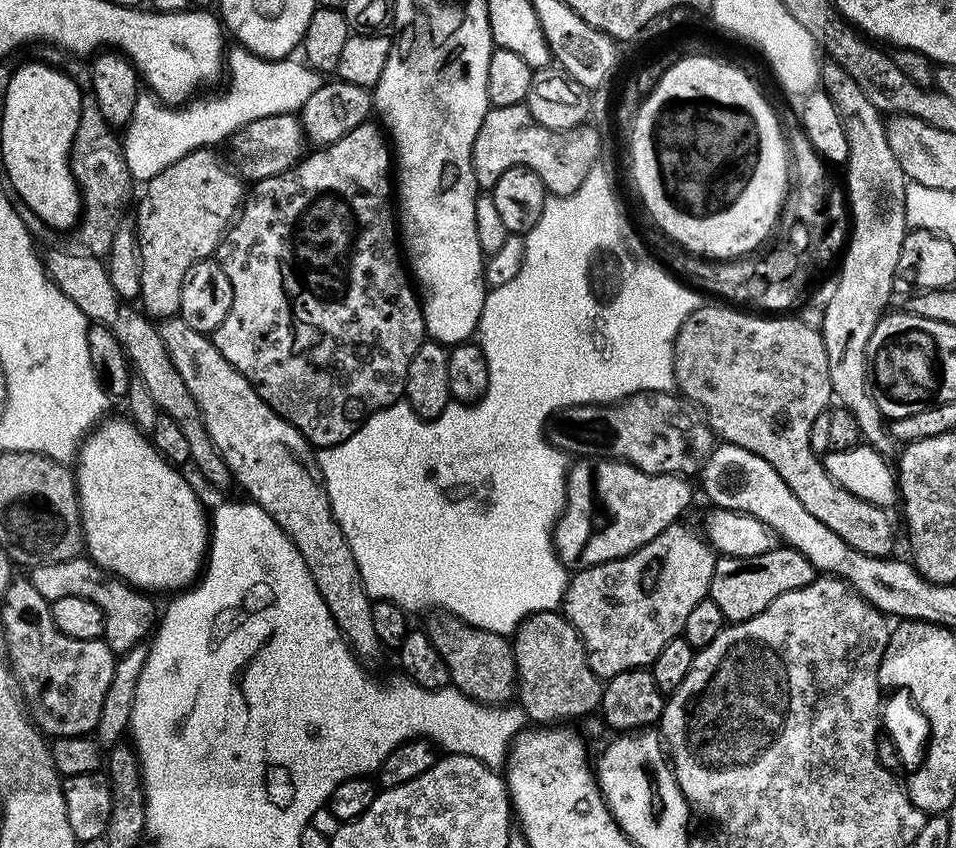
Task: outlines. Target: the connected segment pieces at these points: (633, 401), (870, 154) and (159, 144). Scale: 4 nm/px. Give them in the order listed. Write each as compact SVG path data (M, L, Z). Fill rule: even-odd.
M640 392L611 406L564 408L548 421L546 439L576 458L621 460L650 474L683 474L688 478L699 473L714 447L714 433L704 413L692 401L672 392Z
M831 62L821 63L820 84L830 102L834 102L834 110L838 110L842 130L846 130L846 200L850 205L850 235L843 249L844 265L840 268L836 293L829 298L818 327L826 346L833 397L839 407L854 414L863 443L891 457L894 447L892 434L886 417L872 397L868 375L868 343L870 334L874 334L874 326L878 326L881 316L889 307L888 299L894 296L894 270L898 266L898 253L902 251L904 234L909 231L906 222L906 177L902 166L898 166L894 158L894 150L890 150L885 117L874 106L874 102L862 94L862 86L858 86L858 82L846 74L843 66Z
M236 46L233 49L226 56L228 85L217 96L201 95L183 106L165 106L155 96L141 94L134 106L134 114L122 132L124 161L133 181L146 182L162 174L162 170L178 162L178 158L199 148L216 146L219 140L227 141L258 118L299 113L306 98L321 86L321 73L299 59L264 60L245 48Z

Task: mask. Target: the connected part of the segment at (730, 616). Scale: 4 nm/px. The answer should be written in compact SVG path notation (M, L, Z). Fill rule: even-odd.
M773 546L766 554L753 556L720 556L714 566L714 578L710 578L708 599L720 607L725 621L739 622L762 614L774 598L782 598L790 590L802 590L817 578L813 564L787 546Z

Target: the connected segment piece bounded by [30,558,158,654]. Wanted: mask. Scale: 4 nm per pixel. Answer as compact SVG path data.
M77 558L66 562L38 564L31 569L30 579L38 594L49 598L58 596L81 596L90 598L94 606L104 612L104 635L112 651L119 654L130 650L135 644L143 644L149 639L158 620L158 608L149 593L132 587L118 576L113 576L91 558Z

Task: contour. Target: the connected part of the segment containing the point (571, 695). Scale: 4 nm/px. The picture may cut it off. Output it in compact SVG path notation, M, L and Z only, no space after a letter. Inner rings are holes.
M559 611L530 614L516 625L510 643L518 677L518 704L533 725L556 726L561 722L576 722L572 720L599 709L604 684L594 670L590 670L578 630L574 630L571 622Z

